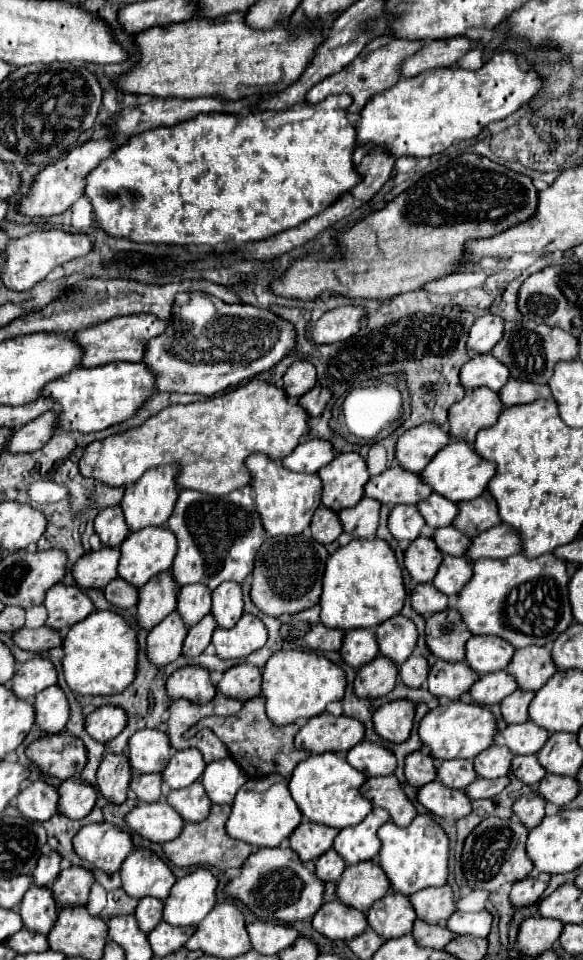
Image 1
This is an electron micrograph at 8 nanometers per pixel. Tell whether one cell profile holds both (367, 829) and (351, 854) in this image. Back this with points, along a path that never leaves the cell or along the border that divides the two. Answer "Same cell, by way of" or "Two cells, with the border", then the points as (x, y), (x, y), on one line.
Same cell, by way of (346, 851)

